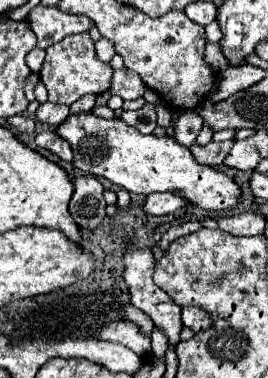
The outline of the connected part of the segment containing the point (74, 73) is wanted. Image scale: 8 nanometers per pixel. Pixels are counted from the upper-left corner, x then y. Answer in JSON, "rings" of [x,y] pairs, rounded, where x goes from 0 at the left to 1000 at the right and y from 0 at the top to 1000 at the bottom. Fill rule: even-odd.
{"rings":[[[328,85],[269,90],[194,116],[172,132],[172,153],[149,185],[149,206],[179,238],[179,265],[201,275],[269,275],[284,259],[313,249],[388,249],[418,222],[418,180],[410,169],[366,159],[351,106]]]}

